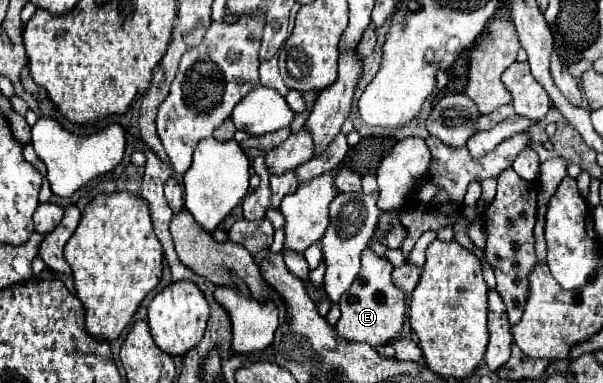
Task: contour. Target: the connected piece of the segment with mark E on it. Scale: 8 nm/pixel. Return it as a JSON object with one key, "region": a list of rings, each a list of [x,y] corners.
{"region":[[[366,248],[362,252],[360,272],[354,278],[350,290],[346,290],[338,302],[342,316],[336,324],[336,332],[340,338],[348,342],[366,342],[376,348],[400,336],[402,324],[406,320],[406,292],[402,292],[402,288],[392,282],[392,270],[394,266],[374,250]]]}

